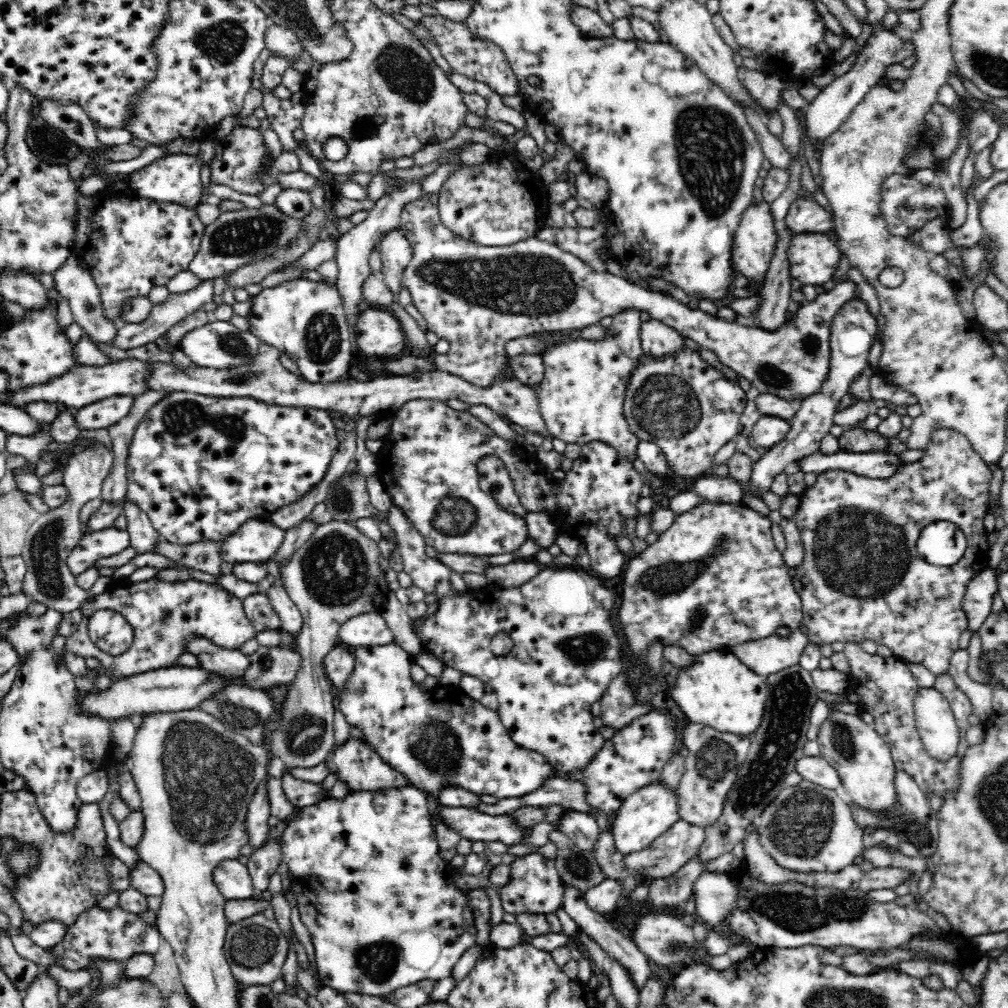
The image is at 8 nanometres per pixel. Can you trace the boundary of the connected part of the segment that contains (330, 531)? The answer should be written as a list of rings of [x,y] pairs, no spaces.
[[[331,519],[330,522],[320,525],[311,538],[292,553],[288,560],[278,564],[282,587],[300,609],[304,619],[302,630],[293,645],[293,648],[302,655],[303,661],[296,673],[296,678],[289,684],[287,697],[283,703],[280,727],[272,732],[267,746],[271,756],[281,759],[286,768],[316,767],[327,761],[329,754],[336,748],[333,725],[335,709],[332,705],[335,691],[333,684],[328,680],[323,660],[334,647],[340,644],[340,627],[349,618],[382,610],[389,590],[384,579],[384,571],[378,565],[380,553],[377,545],[353,523]]]

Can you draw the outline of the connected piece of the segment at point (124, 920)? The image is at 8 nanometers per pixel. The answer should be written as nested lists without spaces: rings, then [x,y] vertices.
[[[120,905],[98,912],[96,908],[89,908],[82,912],[72,927],[68,928],[62,942],[54,944],[52,948],[46,948],[50,955],[56,959],[56,965],[66,970],[87,969],[92,958],[109,958],[124,962],[130,956],[140,952],[156,954],[162,946],[162,936],[154,924],[148,924],[141,915],[122,908]]]

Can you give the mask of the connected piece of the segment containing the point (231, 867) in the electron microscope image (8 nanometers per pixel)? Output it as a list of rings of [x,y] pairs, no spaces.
[[[223,860],[213,870],[214,883],[227,899],[248,900],[254,898],[253,879],[247,865],[236,860]]]

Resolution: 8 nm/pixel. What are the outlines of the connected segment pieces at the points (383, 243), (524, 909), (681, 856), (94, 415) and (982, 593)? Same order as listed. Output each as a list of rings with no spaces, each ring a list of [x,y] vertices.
[[[399,228],[390,230],[380,238],[377,247],[380,251],[384,283],[398,296],[401,292],[402,272],[410,263],[412,247]]]
[[[540,854],[514,857],[511,864],[512,880],[504,888],[497,888],[504,912],[508,914],[550,914],[562,908],[563,883],[555,868],[555,860]]]
[[[679,819],[670,830],[661,834],[648,848],[635,852],[632,855],[623,856],[622,867],[645,872],[646,881],[665,878],[678,872],[685,862],[695,857],[704,841],[704,829]]]
[[[130,395],[112,396],[99,402],[76,409],[75,421],[82,430],[98,430],[108,428],[116,424],[118,420],[125,418],[134,404],[134,398]]]
[[[988,568],[970,578],[961,604],[961,610],[966,613],[966,619],[968,619],[968,626],[966,626],[968,631],[978,631],[986,620],[986,616],[991,612],[992,598],[996,590],[998,590],[996,569]]]

